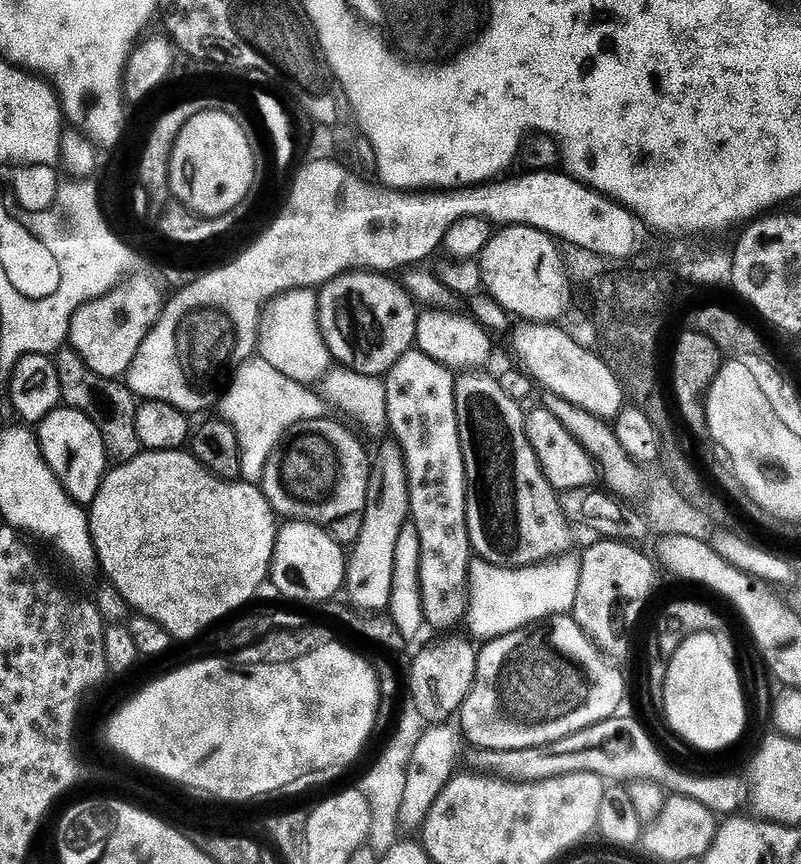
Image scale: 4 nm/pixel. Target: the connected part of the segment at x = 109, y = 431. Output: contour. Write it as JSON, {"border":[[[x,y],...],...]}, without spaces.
{"border":[[[65,346],[55,353],[60,398],[67,407],[78,410],[98,426],[98,434],[102,434],[102,442],[108,451],[109,461],[116,464],[130,462],[139,456],[142,449],[138,438],[138,397],[128,389],[127,383],[119,379],[111,380],[102,374],[94,374],[86,362],[71,346]]]}

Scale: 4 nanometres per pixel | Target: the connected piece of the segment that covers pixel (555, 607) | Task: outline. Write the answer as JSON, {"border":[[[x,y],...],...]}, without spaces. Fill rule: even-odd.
{"border":[[[477,559],[470,569],[470,597],[466,617],[466,628],[473,632],[471,635],[477,641],[487,642],[511,632],[531,629],[549,618],[571,613],[574,598],[578,594],[580,566],[574,560],[563,560],[527,568],[500,568]]]}

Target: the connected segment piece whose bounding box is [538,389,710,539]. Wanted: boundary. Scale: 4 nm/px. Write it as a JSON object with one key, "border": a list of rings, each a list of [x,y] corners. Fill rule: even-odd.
{"border":[[[548,389],[540,395],[542,396],[540,400],[538,398],[539,405],[557,418],[566,430],[569,430],[571,436],[596,460],[603,475],[605,472],[610,478],[604,485],[605,489],[619,501],[635,506],[654,536],[656,534],[658,538],[686,536],[700,539],[707,537],[706,530],[710,527],[708,517],[682,498],[673,480],[661,467],[637,464],[630,459],[615,436],[613,427],[603,417],[592,415],[586,409],[578,407],[577,404],[566,402],[560,395]]]}

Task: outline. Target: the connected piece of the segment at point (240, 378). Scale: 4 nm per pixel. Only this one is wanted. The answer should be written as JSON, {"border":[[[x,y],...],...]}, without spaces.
{"border":[[[253,358],[237,370],[220,408],[224,411],[221,412],[223,419],[238,434],[242,450],[240,474],[248,482],[263,481],[266,466],[279,449],[280,441],[295,424],[303,420],[319,420],[326,412],[326,405],[312,388],[286,378],[282,370],[274,370],[270,362],[259,358]]]}

